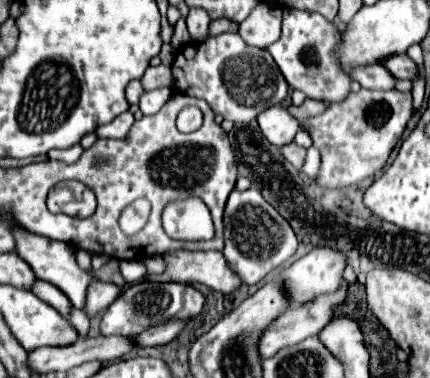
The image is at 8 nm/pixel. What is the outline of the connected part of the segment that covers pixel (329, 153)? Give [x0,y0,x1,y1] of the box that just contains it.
[301,90,413,190]

